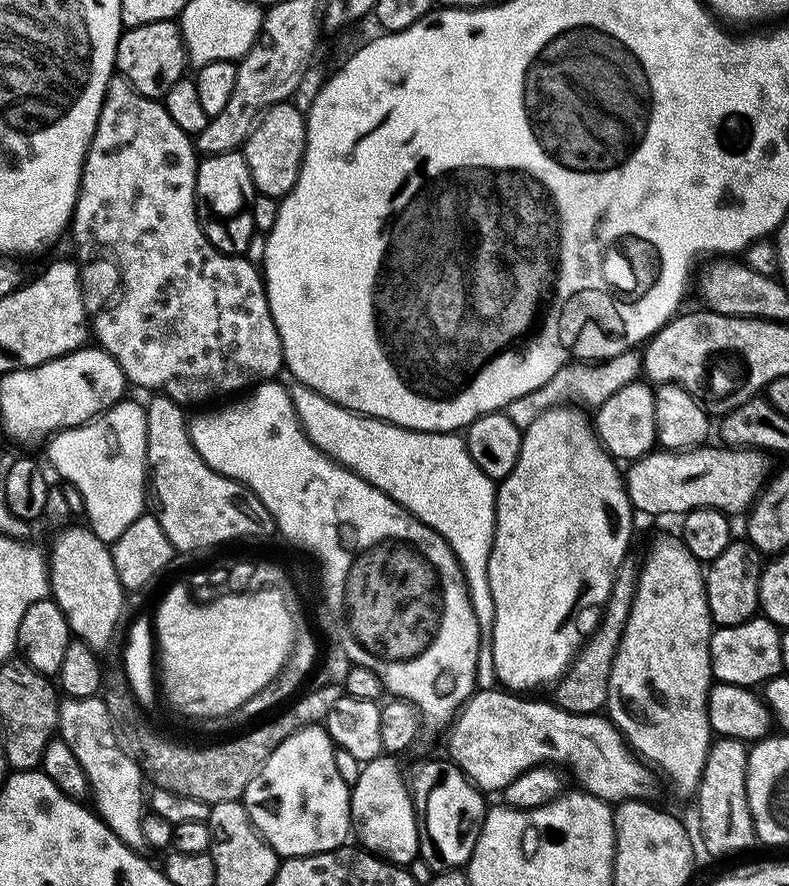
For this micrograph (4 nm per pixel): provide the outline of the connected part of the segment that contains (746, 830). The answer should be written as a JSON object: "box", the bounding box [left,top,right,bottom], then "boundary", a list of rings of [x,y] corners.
{"box":[694,738,757,856],"boundary":[[[720,738],[713,743],[708,755],[694,803],[700,807],[700,836],[704,839],[704,848],[712,856],[732,856],[757,843],[756,823],[748,797],[749,751],[745,741]]]}

